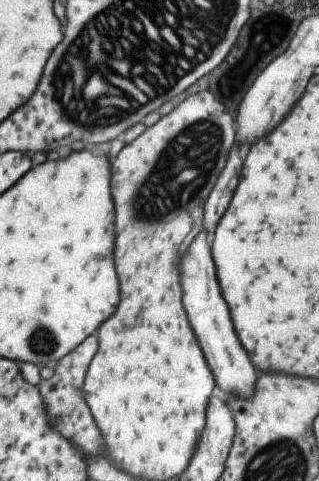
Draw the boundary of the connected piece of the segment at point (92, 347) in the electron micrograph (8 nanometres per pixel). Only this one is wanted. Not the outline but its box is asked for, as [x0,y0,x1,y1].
[36,330,101,462]

